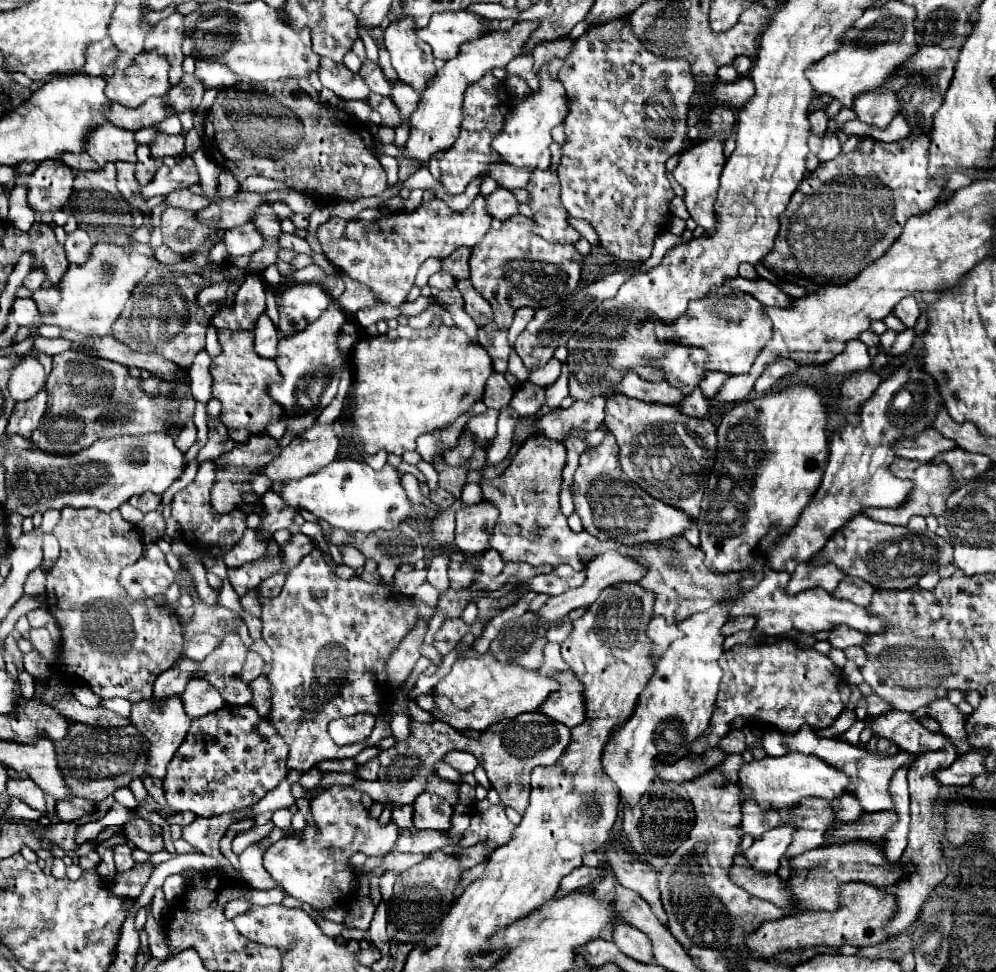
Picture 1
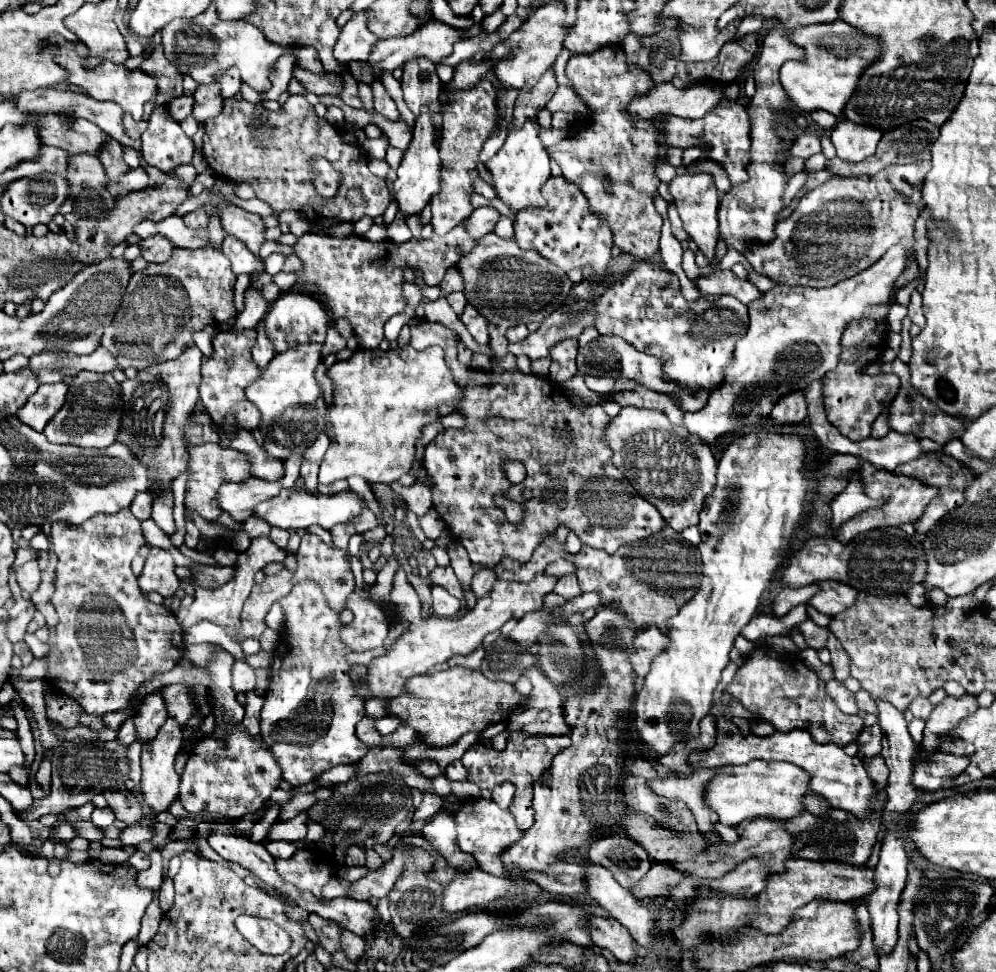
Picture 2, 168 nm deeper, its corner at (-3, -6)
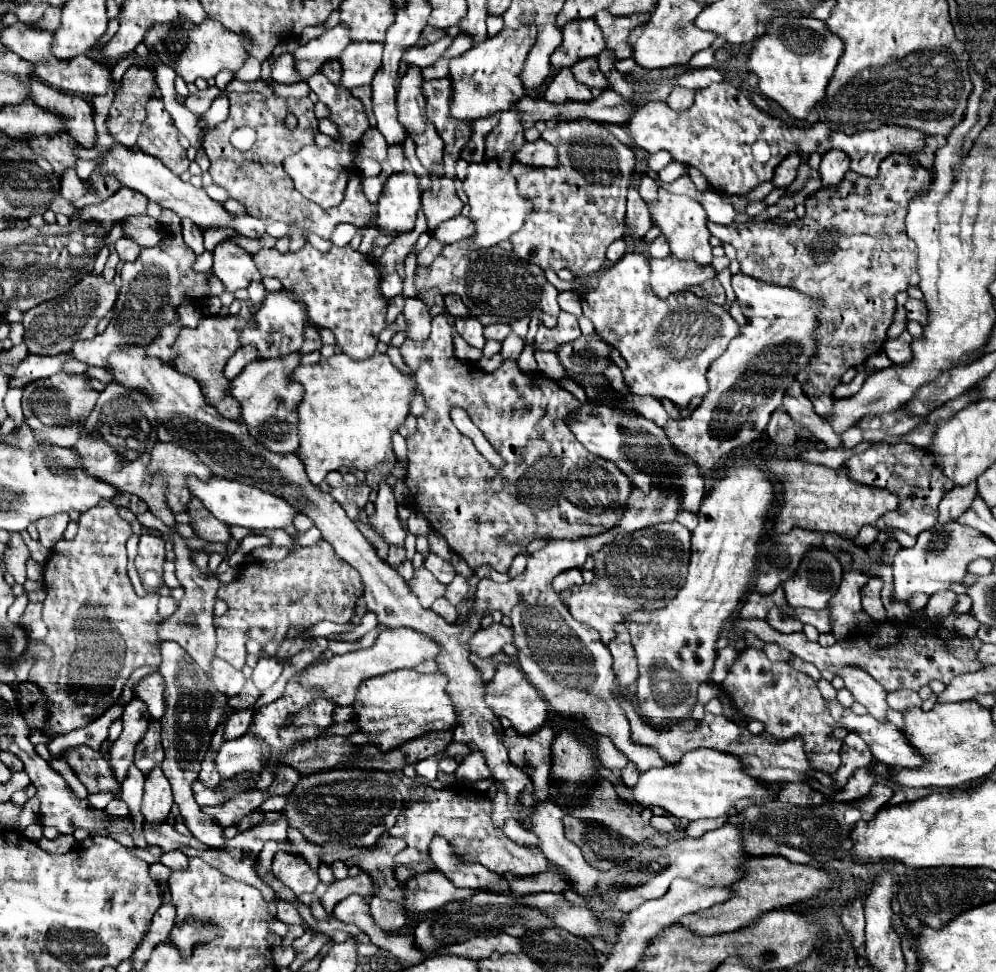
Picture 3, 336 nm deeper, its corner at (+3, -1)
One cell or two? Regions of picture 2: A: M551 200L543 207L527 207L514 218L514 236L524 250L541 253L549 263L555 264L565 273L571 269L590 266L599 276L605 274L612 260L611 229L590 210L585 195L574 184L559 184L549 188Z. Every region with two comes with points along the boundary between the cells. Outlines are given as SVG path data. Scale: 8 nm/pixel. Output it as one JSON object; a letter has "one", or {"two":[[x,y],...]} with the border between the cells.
{"A":"one"}

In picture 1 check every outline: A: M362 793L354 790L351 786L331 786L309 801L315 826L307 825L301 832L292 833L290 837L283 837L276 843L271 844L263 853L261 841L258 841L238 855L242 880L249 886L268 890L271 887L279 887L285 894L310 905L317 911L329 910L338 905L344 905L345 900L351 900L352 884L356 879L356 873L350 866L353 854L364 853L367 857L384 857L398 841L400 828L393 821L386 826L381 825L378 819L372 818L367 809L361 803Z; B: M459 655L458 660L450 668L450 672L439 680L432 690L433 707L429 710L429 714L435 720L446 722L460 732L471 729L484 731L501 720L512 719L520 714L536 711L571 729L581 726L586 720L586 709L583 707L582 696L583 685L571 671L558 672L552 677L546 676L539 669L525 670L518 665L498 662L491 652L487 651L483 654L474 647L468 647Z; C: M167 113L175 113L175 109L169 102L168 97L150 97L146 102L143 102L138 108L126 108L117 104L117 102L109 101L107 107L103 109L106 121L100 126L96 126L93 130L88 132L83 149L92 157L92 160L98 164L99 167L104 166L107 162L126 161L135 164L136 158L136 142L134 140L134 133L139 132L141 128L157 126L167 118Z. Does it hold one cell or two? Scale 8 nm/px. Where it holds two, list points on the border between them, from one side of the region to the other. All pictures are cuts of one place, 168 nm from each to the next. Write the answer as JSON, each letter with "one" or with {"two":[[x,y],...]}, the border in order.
{"A":{"two":[[263,853],[262,865],[277,886]]},"B":{"two":[[551,677],[558,683],[558,686],[539,705],[539,710]]},"C":{"two":[[106,121],[128,129],[133,133]]}}

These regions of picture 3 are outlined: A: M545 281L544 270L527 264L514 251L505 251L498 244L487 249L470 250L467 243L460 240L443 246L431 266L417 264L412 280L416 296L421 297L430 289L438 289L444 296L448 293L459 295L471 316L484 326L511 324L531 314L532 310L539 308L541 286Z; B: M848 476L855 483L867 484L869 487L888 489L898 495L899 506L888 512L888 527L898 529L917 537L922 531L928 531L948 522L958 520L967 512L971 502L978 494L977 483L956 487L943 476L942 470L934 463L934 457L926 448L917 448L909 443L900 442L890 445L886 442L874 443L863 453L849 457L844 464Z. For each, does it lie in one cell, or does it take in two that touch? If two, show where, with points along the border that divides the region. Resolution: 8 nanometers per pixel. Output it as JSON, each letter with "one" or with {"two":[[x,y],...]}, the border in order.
{"A":"one","B":{"two":[[953,485],[938,502],[937,523],[939,525]]}}

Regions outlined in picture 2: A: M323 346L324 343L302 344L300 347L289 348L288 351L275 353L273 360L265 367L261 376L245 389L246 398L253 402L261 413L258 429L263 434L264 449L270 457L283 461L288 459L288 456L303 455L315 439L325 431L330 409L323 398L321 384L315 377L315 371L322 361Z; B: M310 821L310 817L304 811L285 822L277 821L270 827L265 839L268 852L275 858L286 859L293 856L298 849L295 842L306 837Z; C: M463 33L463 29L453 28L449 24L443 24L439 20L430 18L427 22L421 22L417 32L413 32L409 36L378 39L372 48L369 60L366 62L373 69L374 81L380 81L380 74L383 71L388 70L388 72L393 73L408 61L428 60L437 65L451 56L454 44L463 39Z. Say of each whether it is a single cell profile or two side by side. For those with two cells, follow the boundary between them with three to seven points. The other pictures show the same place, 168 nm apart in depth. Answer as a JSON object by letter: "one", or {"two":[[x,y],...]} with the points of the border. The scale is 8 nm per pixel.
{"A":"one","B":{"two":[[294,842],[286,839],[276,839],[265,843]]},"C":"one"}

